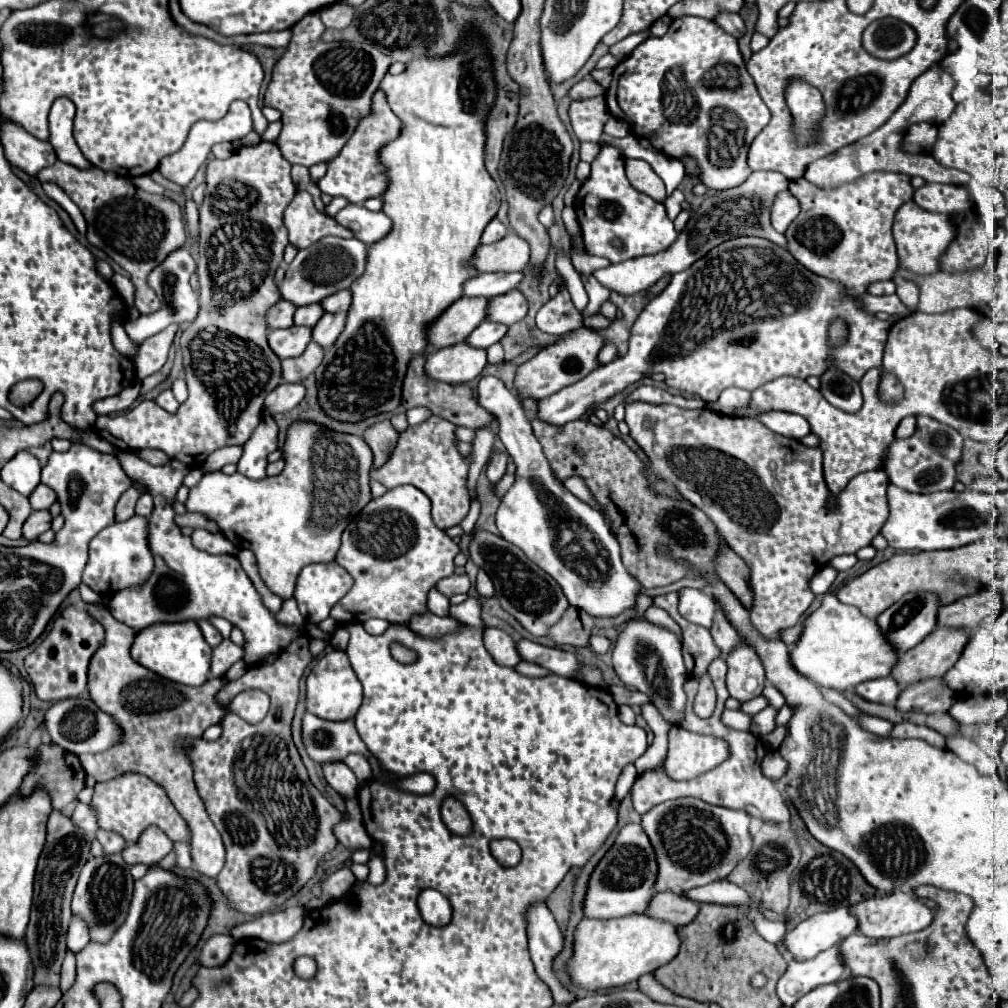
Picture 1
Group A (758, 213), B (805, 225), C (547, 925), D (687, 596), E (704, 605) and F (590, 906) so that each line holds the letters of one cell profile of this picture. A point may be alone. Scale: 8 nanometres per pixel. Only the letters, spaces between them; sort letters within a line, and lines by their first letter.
A
B
C
D E
F

